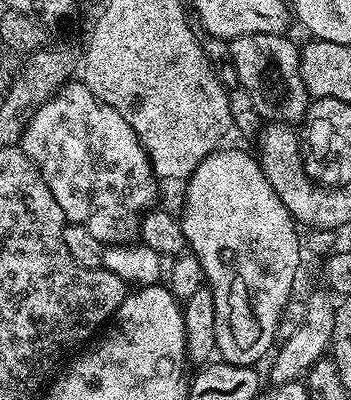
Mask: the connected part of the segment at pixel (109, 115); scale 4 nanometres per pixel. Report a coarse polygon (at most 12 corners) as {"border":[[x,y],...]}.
{"border":[[81,81],[20,146],[67,223],[137,240],[159,180],[137,133]]}

